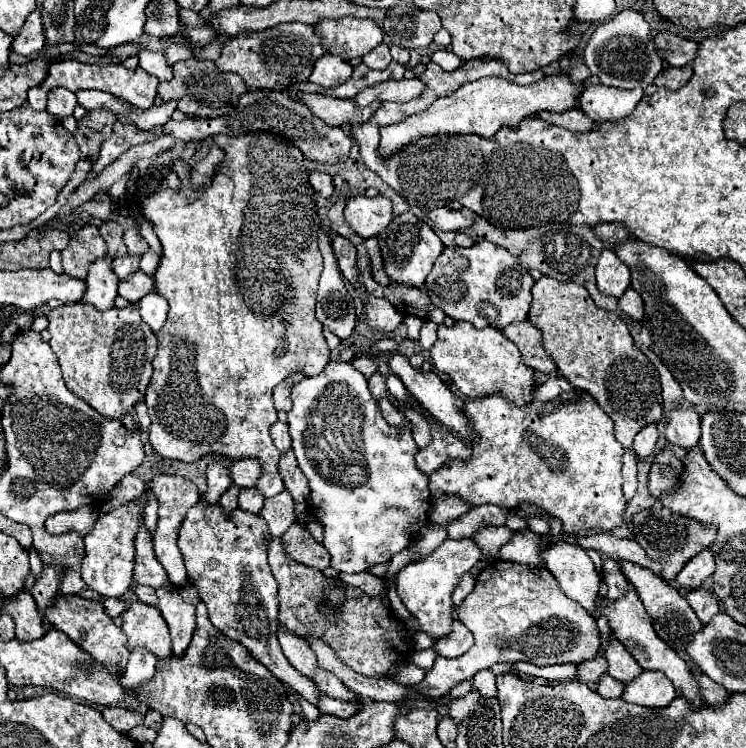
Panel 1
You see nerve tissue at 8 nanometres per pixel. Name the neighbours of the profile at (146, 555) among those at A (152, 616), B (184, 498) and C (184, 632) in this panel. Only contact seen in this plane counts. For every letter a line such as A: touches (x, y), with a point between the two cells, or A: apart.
A: apart
B: touches (160, 563)
C: touches (164, 587)

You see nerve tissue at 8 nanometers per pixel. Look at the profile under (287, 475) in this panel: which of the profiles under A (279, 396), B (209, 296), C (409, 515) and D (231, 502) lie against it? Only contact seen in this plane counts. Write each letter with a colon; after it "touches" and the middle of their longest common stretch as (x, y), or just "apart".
A: apart
B: touches (279, 472)
C: touches (303, 475)
D: apart

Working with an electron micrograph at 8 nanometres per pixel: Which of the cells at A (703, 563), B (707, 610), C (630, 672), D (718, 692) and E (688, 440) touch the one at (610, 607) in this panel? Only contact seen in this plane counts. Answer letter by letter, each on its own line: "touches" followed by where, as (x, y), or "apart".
A: apart
B: apart
C: touches (629, 653)
D: touches (698, 688)
E: apart

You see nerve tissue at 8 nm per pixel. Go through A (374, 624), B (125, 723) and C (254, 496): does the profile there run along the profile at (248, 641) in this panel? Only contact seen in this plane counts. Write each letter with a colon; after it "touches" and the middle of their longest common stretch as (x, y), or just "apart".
A: touches (275, 581)
B: apart
C: touches (247, 510)

